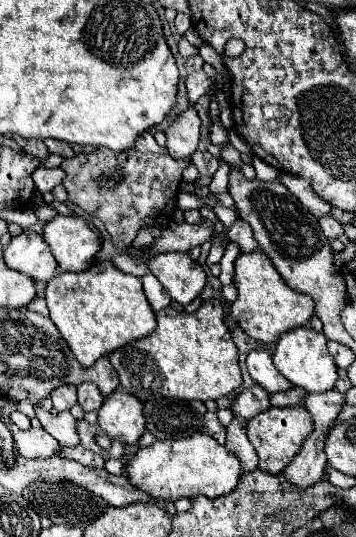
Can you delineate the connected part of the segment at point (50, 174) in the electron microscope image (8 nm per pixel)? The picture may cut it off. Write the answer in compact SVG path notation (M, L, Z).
M39 167L35 173L33 173L33 181L35 181L35 187L39 193L47 193L51 191L53 187L57 187L61 181L63 181L65 173L63 169L47 169L47 167Z

